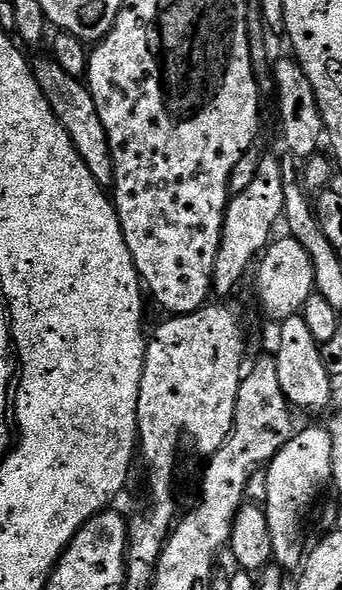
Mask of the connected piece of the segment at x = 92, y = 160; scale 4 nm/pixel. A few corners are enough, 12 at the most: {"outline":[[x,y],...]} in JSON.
{"outline":[[54,64],[33,68],[59,125],[100,186],[111,147],[86,83]]}

